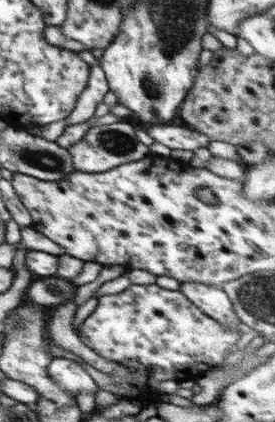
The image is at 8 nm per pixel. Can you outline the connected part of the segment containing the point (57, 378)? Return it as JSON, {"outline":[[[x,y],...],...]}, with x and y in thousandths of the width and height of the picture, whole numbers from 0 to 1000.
{"outline":[[[200,846],[171,874],[189,903],[251,927],[269,943],[295,927],[313,931],[338,927],[345,931],[356,924],[331,889],[295,865],[258,855],[258,851]]]}

